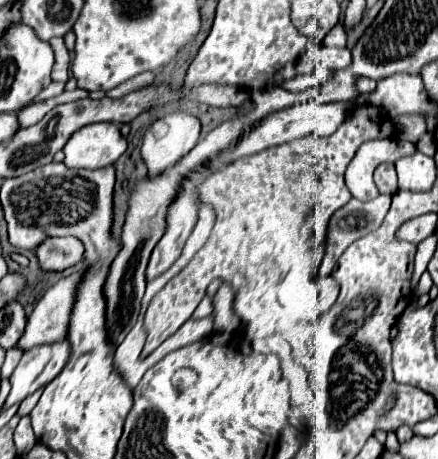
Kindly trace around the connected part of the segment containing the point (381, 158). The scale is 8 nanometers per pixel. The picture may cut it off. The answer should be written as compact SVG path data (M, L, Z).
M376 139L366 141L364 147L358 149L356 157L350 161L346 169L346 185L352 197L360 201L376 199L380 193L374 191L376 185L372 181L374 169L383 162L395 163L404 155L416 153L416 145L402 139Z

